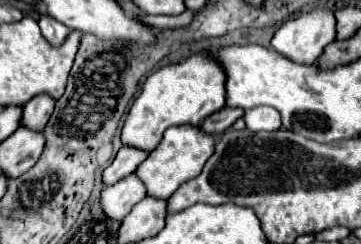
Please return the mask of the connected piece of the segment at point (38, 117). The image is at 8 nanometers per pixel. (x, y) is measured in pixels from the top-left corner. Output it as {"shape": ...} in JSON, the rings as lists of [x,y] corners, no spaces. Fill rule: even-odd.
{"shape":[[[46,96],[32,98],[30,102],[26,102],[26,106],[22,106],[20,126],[38,132],[46,126],[52,110],[54,110],[54,100],[52,98],[46,98]]]}

